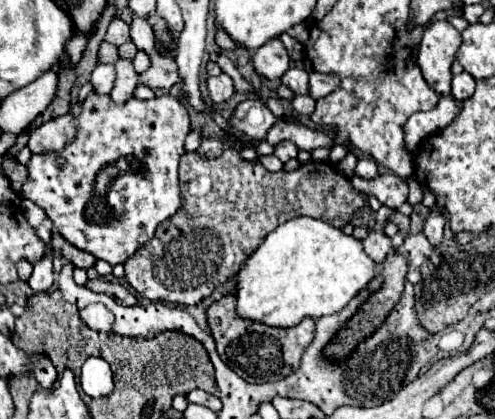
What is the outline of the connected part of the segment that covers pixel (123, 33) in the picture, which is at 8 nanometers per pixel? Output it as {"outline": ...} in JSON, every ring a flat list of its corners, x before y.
{"outline":[[113,19,109,29,107,29,107,35,105,35,105,41,119,47,123,43,129,41,129,25,123,21,123,19]]}

